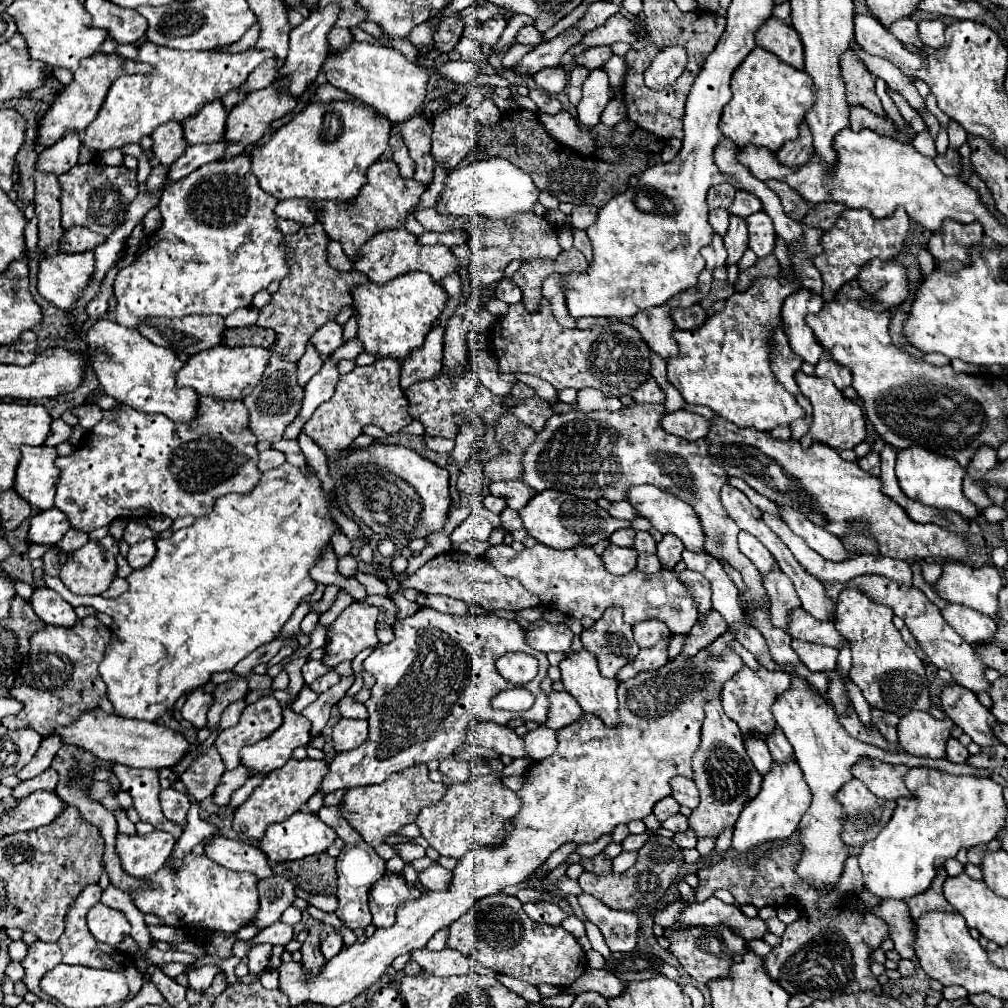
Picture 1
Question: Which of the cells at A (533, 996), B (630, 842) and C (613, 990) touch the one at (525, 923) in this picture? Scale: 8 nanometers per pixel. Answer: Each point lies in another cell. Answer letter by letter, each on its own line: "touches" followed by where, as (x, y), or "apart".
A: touches (516, 978)
B: apart
C: touches (577, 977)

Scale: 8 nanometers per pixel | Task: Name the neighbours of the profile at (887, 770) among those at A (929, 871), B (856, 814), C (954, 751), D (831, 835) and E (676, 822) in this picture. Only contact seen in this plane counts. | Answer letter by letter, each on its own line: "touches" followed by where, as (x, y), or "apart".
A: touches (907, 788)
B: touches (871, 791)
C: apart
D: touches (890, 763)
E: apart

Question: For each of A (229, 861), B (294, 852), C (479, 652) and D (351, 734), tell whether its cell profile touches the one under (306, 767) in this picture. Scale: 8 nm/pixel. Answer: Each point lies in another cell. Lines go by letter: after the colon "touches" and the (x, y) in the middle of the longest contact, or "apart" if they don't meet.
A: touches (249, 841)
B: touches (278, 822)
C: touches (325, 776)
D: apart

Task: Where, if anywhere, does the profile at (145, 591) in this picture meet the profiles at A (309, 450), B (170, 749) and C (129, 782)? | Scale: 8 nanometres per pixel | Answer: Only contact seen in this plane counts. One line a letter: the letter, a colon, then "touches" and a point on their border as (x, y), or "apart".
A: touches (319, 478)
B: touches (133, 718)
C: apart

